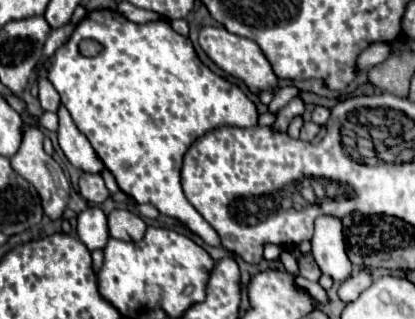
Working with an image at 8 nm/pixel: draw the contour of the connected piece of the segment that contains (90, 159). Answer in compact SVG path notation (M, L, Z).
M63 104L59 106L57 116L59 116L59 130L57 130L59 146L65 152L65 156L69 158L69 162L83 172L105 170L103 160L97 156L91 142L77 130L77 126L73 124L73 120L71 120L71 116Z

